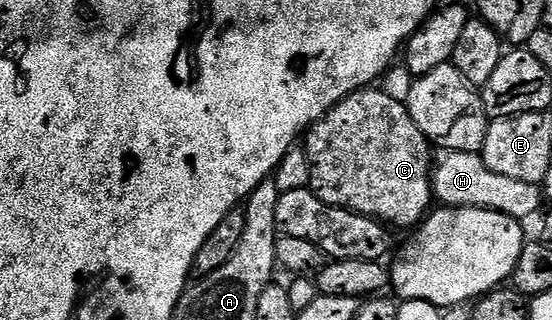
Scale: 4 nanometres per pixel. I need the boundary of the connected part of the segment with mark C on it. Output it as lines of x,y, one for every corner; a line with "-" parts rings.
380,88
358,90
354,94
349,94
343,102
335,104
319,122
314,123
306,131
304,135
304,149
308,156
308,164
310,165
309,189
313,190
314,195
324,204
339,206
341,210
351,210
353,214
362,214
366,218
377,218
379,222
389,224
391,227
417,227
432,210
432,205
430,205
434,198
434,187
432,185
432,143
430,139
424,136
424,132
420,132
420,128
416,128
416,120
412,120
412,116
407,112
406,103
392,100
392,96
388,96

